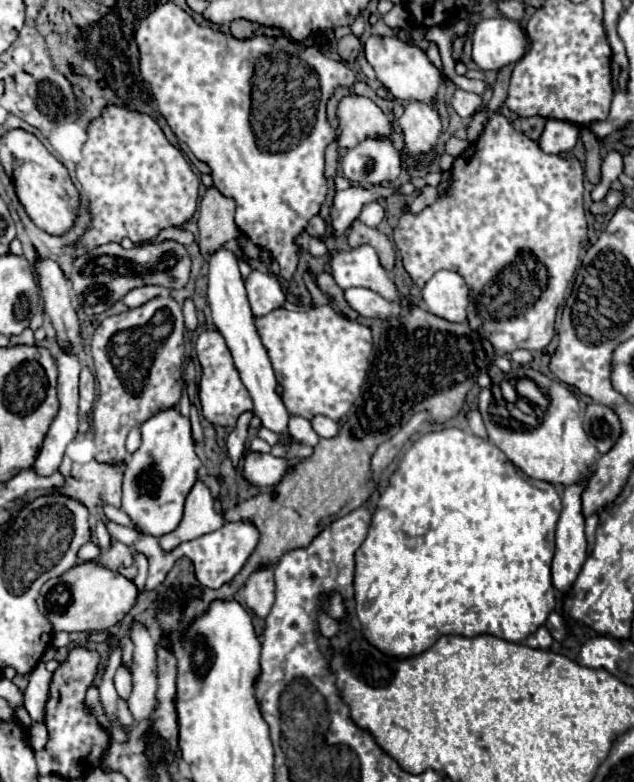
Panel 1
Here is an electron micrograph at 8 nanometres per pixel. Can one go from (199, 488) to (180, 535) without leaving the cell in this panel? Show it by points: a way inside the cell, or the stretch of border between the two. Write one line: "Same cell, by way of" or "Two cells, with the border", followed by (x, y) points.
Same cell, by way of (197, 512)

